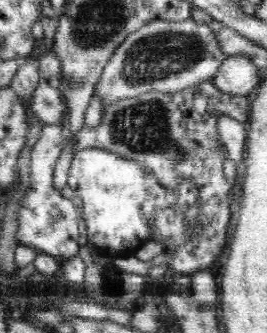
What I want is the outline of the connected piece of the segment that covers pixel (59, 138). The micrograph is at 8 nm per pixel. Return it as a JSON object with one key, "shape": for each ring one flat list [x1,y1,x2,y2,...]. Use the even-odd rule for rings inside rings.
{"shape":[[43,124,41,136,32,148,30,187,20,203,18,231,16,232,19,245,33,247,54,256,57,261,68,260,79,254,77,208,69,199,61,195,60,191,53,186,52,181,55,165,66,142,63,140,62,124]]}

